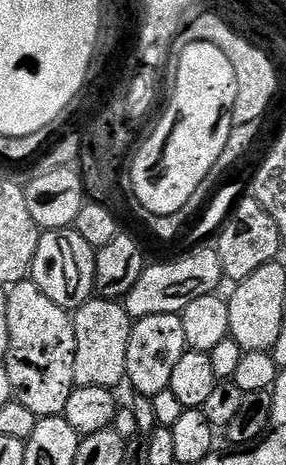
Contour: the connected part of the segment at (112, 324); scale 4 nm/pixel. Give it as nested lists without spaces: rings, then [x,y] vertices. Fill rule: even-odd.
[[[93,297],[87,303],[76,308],[72,324],[76,338],[76,356],[74,357],[74,381],[76,387],[116,386],[126,379],[126,345],[130,345],[130,333],[133,320],[126,313],[123,302]]]

